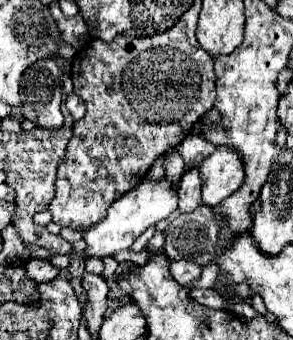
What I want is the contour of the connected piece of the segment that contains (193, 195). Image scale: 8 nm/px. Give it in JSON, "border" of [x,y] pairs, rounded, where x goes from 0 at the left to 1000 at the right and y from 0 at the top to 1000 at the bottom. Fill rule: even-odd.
{"border":[[[679,491],[638,497],[618,515],[618,538],[611,538],[611,615],[625,626],[659,621],[679,597],[686,597],[686,515],[679,515]]]}

